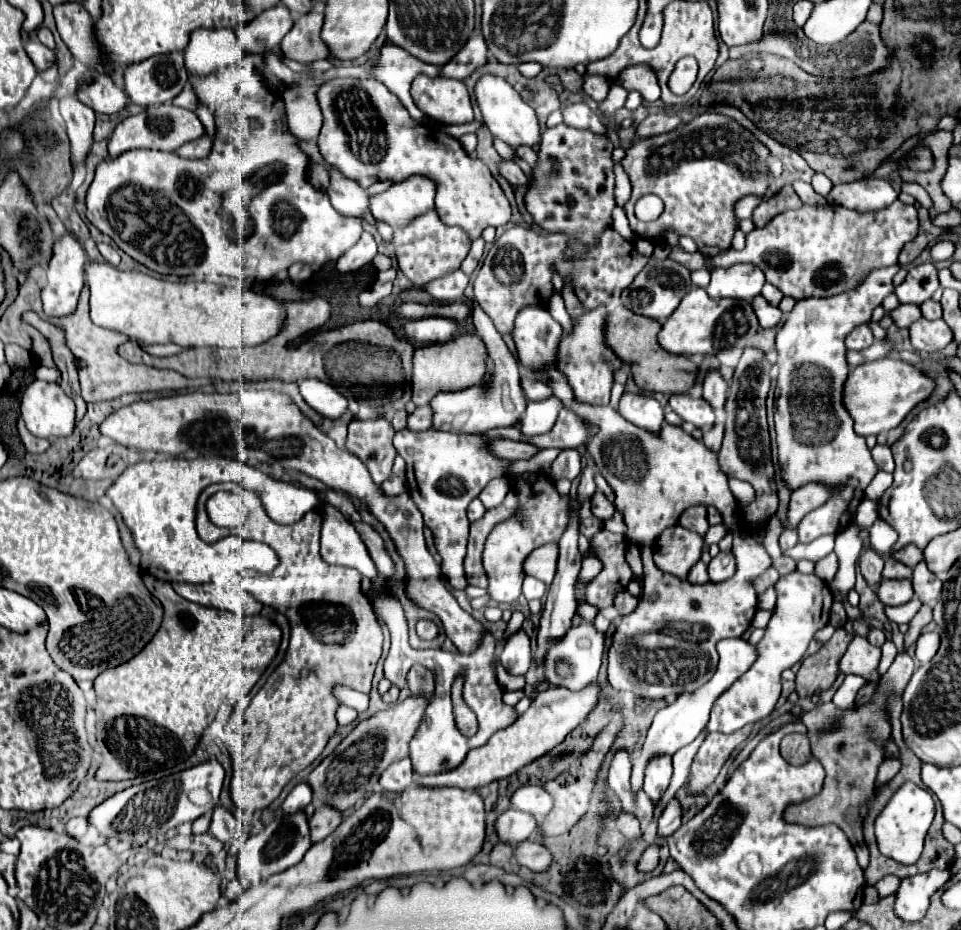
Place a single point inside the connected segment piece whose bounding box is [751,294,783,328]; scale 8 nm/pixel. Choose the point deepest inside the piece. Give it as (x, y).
(768, 315)

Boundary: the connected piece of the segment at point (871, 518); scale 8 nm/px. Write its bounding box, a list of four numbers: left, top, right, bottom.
[855,500,879,528]

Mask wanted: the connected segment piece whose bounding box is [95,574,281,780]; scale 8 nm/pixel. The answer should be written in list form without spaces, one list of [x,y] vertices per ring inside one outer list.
[[[145,574],[145,584],[161,600],[161,604],[165,608],[165,618],[163,618],[163,624],[161,624],[159,632],[145,646],[143,652],[139,652],[135,658],[131,658],[129,662],[121,664],[117,668],[105,670],[95,680],[95,692],[97,692],[97,706],[95,706],[95,714],[97,714],[97,744],[99,744],[99,752],[103,754],[103,762],[101,762],[99,770],[97,770],[97,780],[127,780],[127,778],[137,778],[137,776],[151,774],[151,772],[157,772],[157,770],[163,770],[163,768],[173,768],[175,764],[187,760],[193,754],[193,750],[195,750],[201,734],[205,732],[205,728],[215,720],[219,704],[225,698],[225,692],[241,692],[241,696],[249,694],[251,688],[257,684],[257,680],[267,670],[267,666],[273,662],[273,658],[275,658],[275,654],[279,650],[279,644],[281,644],[281,630],[279,630],[279,626],[277,626],[275,620],[269,620],[269,618],[263,618],[263,616],[245,618],[245,616],[237,616],[237,614],[233,614],[229,610],[215,610],[215,608],[207,608],[207,606],[189,602],[189,600],[181,598],[173,590],[173,586],[169,582],[157,580],[151,574]]]

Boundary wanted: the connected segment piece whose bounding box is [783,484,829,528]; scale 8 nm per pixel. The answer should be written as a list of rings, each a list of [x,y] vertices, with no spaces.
[[[805,484],[803,488],[797,488],[791,494],[789,516],[783,522],[783,528],[797,528],[801,518],[827,500],[829,500],[829,488],[825,488],[823,484]]]

